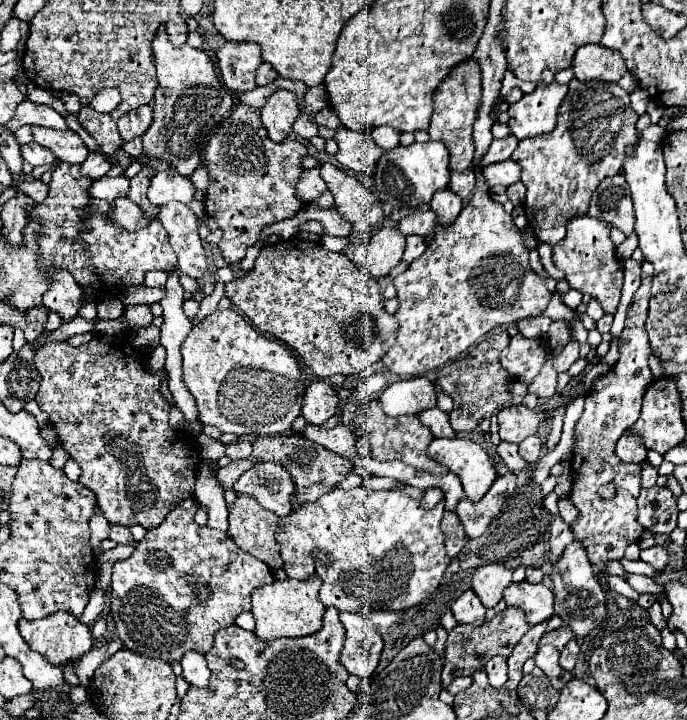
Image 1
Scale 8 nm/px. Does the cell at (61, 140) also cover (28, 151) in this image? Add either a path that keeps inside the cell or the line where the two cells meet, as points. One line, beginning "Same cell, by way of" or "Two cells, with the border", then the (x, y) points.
Two cells, with the border (32, 142), (38, 143), (38, 145), (41, 145), (42, 147), (48, 148), (57, 157), (57, 160)

